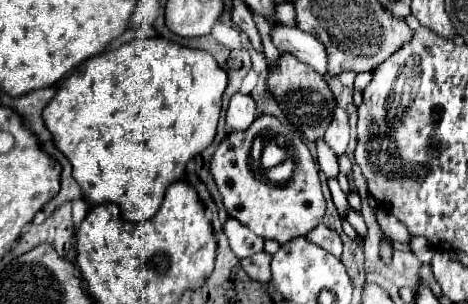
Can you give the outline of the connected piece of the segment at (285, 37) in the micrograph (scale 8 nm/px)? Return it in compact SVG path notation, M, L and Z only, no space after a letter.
M281 25L271 29L271 37L281 53L295 55L301 63L309 65L321 75L327 73L327 51L323 43L319 43L319 39L315 39L313 35L307 35L299 27Z

